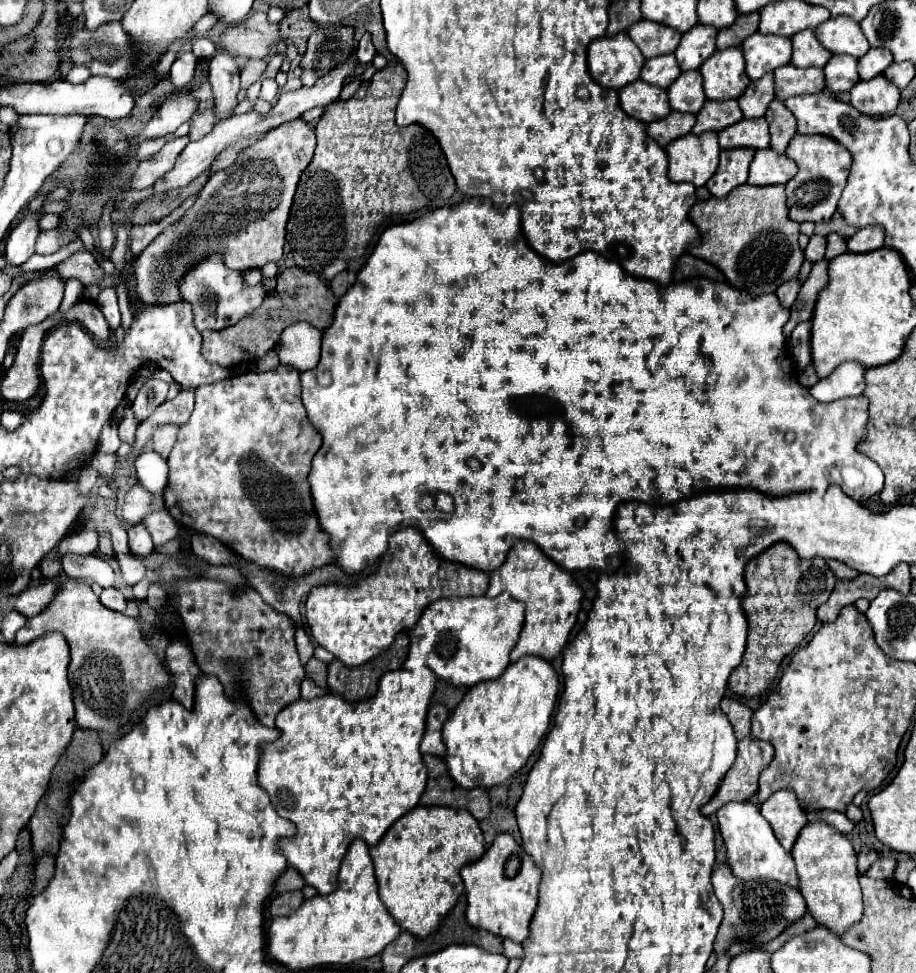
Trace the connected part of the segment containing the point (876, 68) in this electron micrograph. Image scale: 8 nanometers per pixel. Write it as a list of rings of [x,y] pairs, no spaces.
[[[870,49],[864,57],[858,59],[860,79],[874,79],[876,75],[882,75],[892,61],[894,59],[888,49]]]

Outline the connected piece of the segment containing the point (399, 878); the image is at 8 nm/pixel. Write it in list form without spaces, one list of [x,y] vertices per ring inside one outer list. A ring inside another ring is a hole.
[[[420,805],[398,819],[380,843],[370,847],[370,855],[374,859],[380,899],[400,929],[420,939],[436,931],[464,893],[460,869],[470,861],[478,861],[484,851],[480,825],[466,809]]]

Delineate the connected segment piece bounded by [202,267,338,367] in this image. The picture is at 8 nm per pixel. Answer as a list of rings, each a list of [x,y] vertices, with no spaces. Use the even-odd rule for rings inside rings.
[[[300,267],[284,269],[276,279],[276,293],[266,295],[262,305],[256,311],[248,313],[236,325],[224,331],[204,331],[202,337],[202,355],[208,361],[214,361],[222,367],[236,367],[240,363],[254,363],[256,359],[264,357],[270,349],[278,345],[282,331],[298,321],[306,321],[314,325],[318,331],[326,331],[334,321],[334,309],[338,299],[334,297],[328,281],[320,279],[316,273],[310,273]]]

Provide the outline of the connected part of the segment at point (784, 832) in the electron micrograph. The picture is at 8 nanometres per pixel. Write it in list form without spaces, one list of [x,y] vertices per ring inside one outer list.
[[[780,789],[766,803],[760,805],[762,817],[770,823],[780,845],[790,853],[802,827],[808,823],[796,793],[792,789]]]

